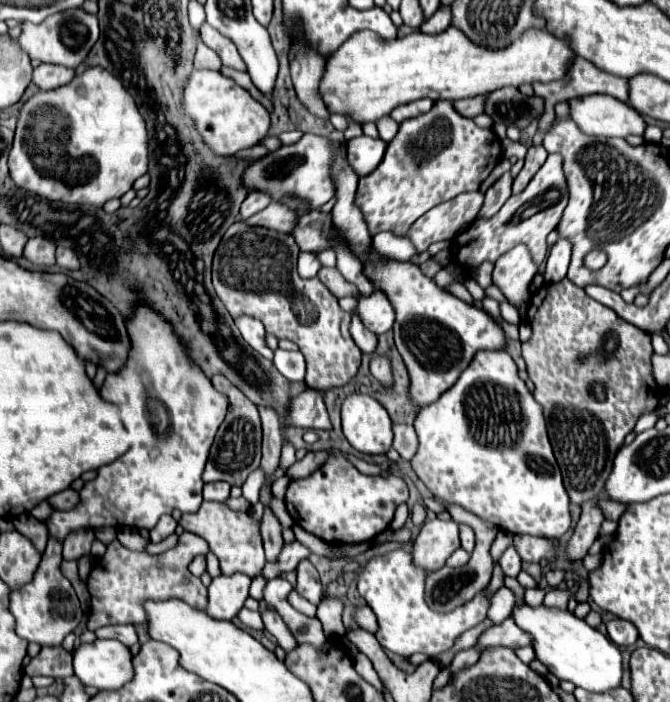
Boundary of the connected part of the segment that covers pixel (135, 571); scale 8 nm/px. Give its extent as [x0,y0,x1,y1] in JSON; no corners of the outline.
[87,533,207,631]

